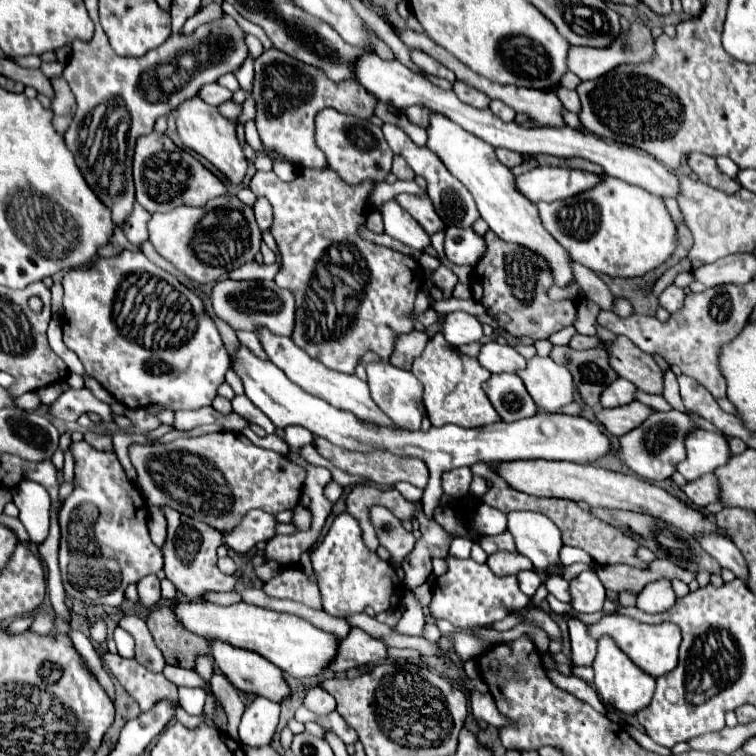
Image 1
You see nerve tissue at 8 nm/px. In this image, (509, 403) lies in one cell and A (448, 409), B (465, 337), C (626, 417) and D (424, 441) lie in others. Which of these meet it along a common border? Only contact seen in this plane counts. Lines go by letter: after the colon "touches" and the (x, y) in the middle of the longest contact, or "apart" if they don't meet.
A: touches (490, 400)
B: apart
C: apart
D: touches (519, 419)

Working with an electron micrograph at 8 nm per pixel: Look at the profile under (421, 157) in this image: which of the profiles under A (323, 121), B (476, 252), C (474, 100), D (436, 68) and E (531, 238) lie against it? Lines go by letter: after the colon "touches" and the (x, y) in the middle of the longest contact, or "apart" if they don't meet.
A: touches (387, 141)
B: touches (458, 226)
C: apart
D: apart
E: touches (456, 177)

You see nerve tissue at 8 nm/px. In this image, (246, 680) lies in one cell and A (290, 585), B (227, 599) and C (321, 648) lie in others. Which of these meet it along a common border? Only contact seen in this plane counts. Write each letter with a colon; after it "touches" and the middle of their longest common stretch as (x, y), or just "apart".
A: apart
B: apart
C: touches (252, 651)

